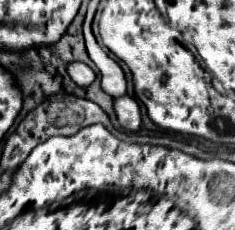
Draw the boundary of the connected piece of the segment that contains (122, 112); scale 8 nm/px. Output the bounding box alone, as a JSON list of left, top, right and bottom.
[115,96,141,132]

